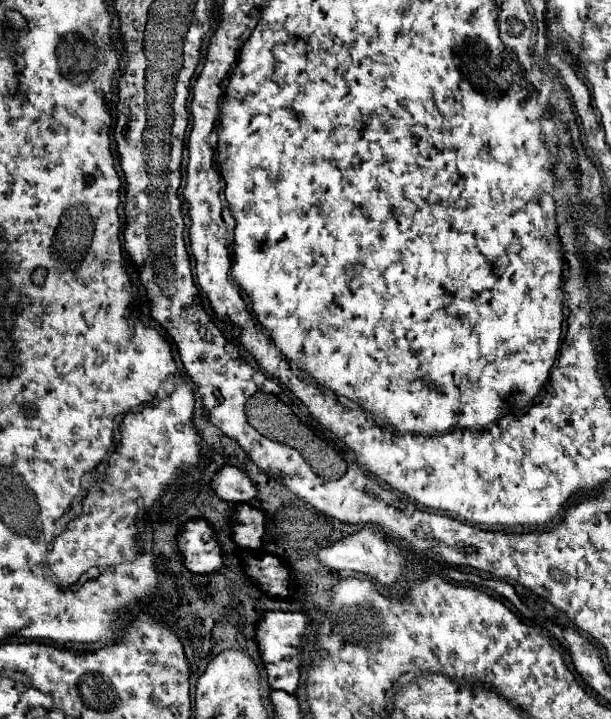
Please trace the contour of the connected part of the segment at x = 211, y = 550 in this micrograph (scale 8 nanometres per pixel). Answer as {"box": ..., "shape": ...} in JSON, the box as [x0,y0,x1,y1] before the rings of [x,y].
{"box":[177,518,223,574],"shape":[[[203,518],[187,520],[177,536],[185,568],[195,574],[211,574],[223,568],[223,554],[213,540],[213,530]]]}

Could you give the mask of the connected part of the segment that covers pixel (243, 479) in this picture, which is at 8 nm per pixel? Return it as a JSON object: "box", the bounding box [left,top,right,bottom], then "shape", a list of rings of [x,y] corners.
{"box":[211,466,257,504],"shape":[[[223,466],[211,480],[211,488],[215,494],[229,502],[229,504],[241,504],[241,502],[251,502],[257,494],[255,484],[249,480],[245,472],[241,472],[235,466]]]}

